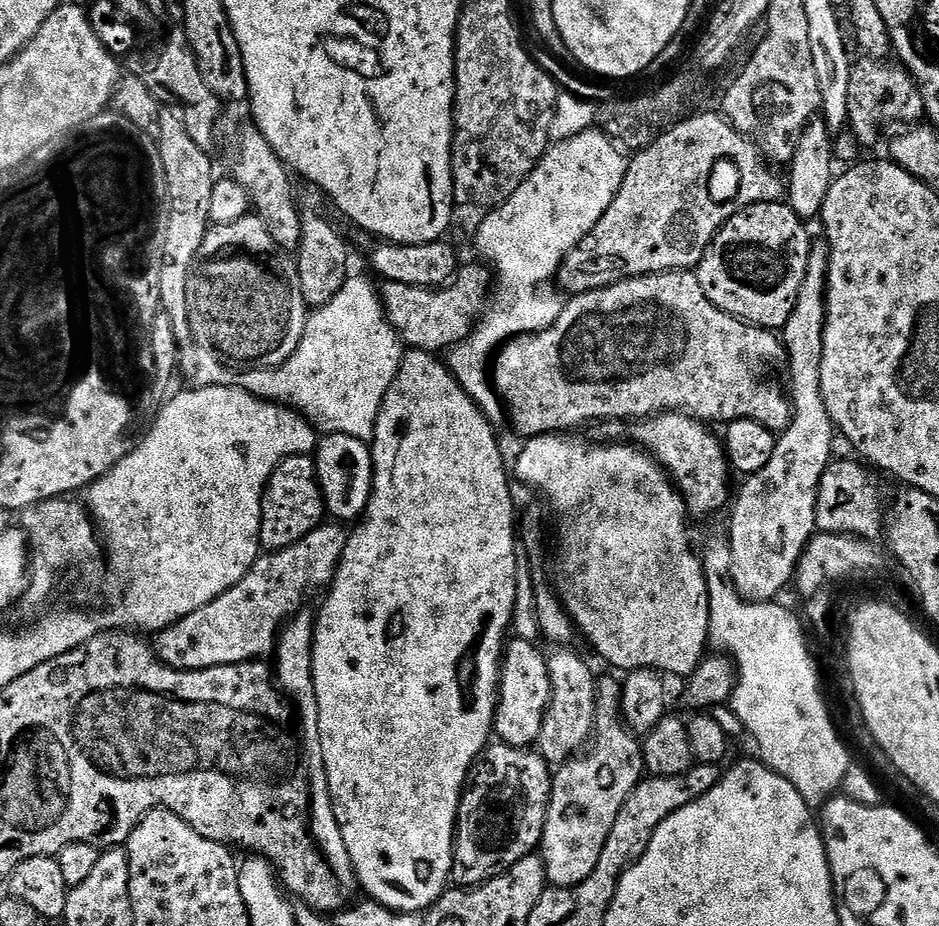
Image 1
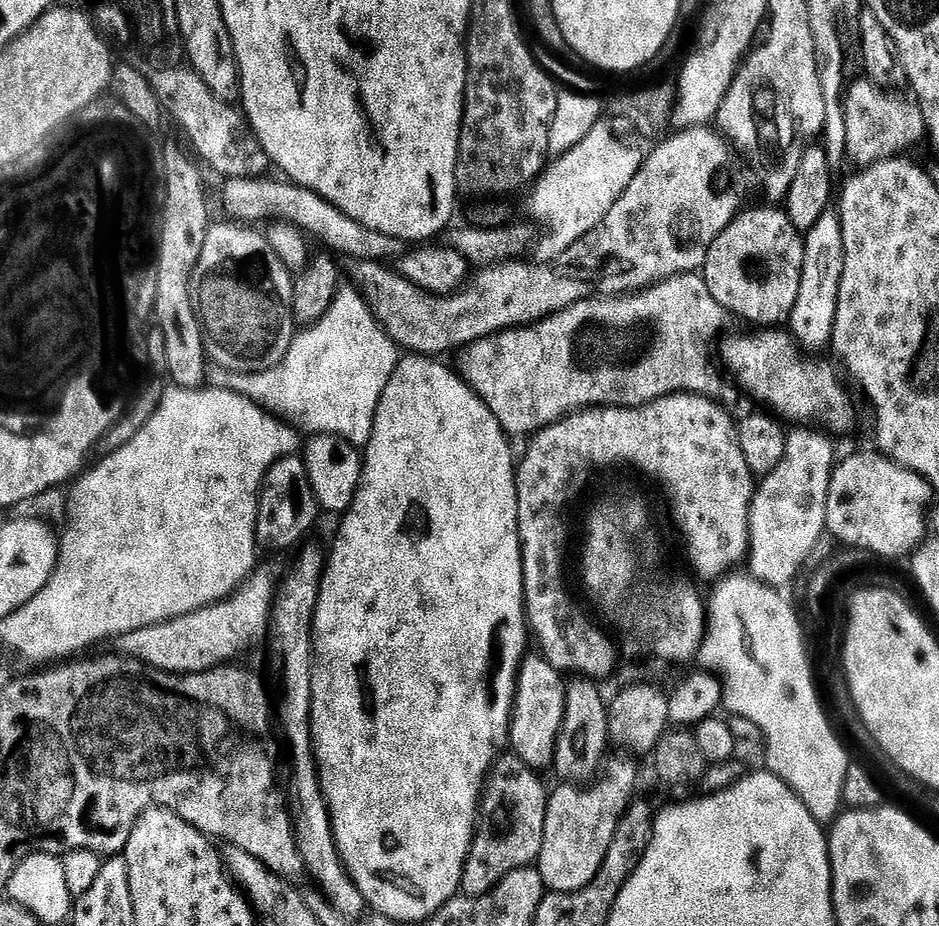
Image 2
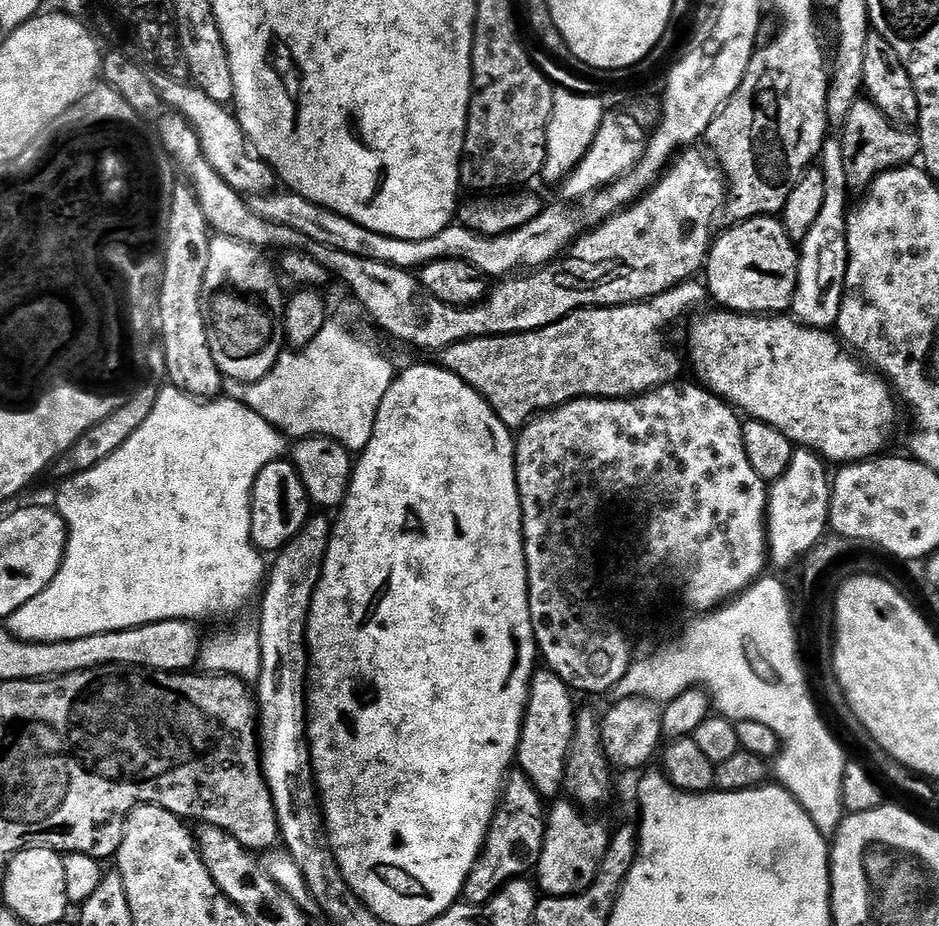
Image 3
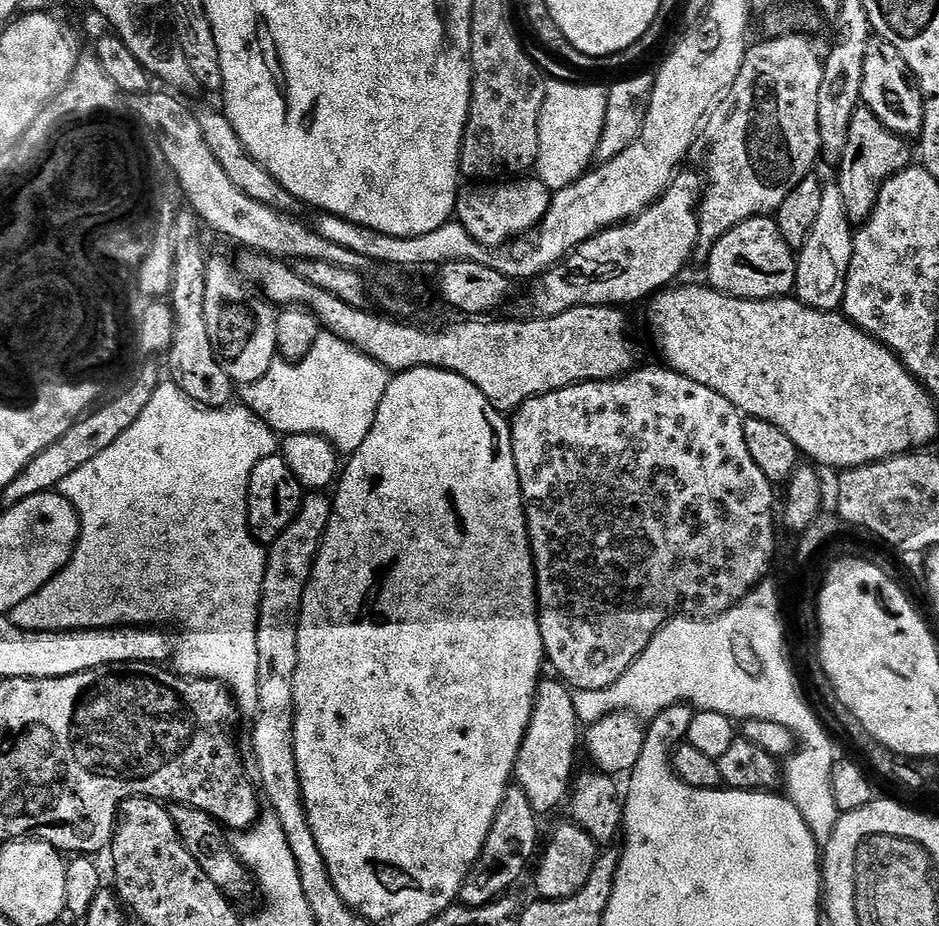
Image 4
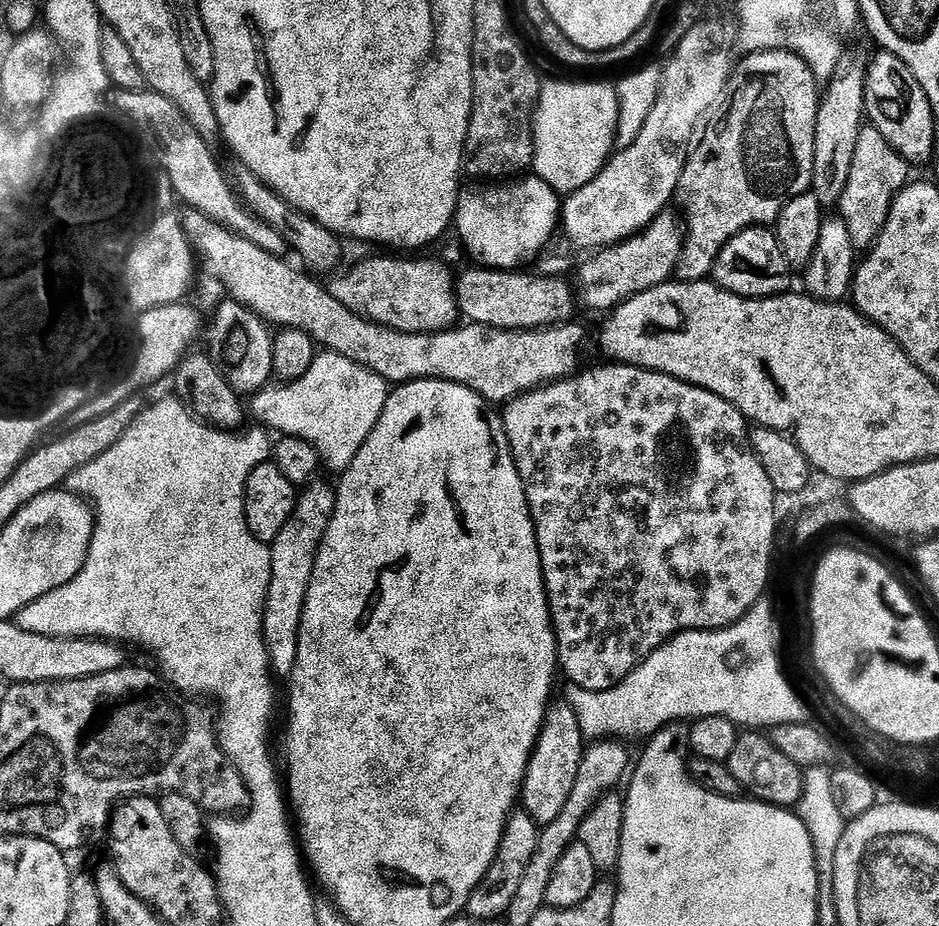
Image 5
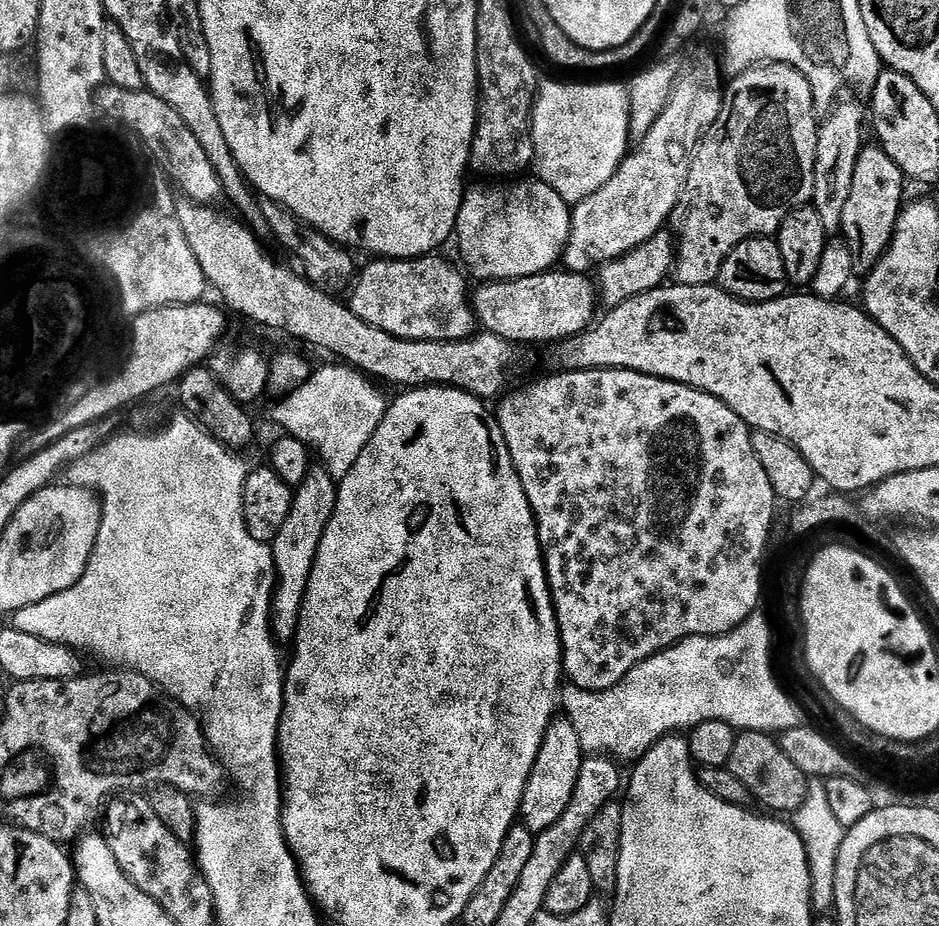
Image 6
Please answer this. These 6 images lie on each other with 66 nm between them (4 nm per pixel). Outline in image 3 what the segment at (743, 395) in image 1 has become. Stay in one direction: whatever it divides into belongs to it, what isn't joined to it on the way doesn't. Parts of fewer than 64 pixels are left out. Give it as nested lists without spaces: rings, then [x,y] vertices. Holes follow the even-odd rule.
[[[695,279],[686,280],[683,284],[677,284],[676,287],[668,289],[668,291],[653,296],[651,300],[638,300],[634,304],[616,304],[612,308],[580,308],[576,312],[572,312],[569,316],[563,316],[558,322],[554,322],[545,328],[539,328],[533,332],[519,332],[518,334],[510,334],[509,336],[478,336],[473,340],[463,340],[454,346],[445,348],[439,353],[439,363],[454,374],[458,374],[465,382],[474,389],[478,394],[482,394],[482,398],[492,407],[494,414],[498,414],[498,418],[502,418],[502,422],[508,428],[519,430],[528,423],[534,416],[548,411],[549,408],[558,408],[560,405],[577,400],[583,396],[601,396],[602,398],[627,398],[627,396],[641,396],[643,392],[648,392],[651,388],[660,388],[664,384],[670,384],[681,379],[680,371],[686,368],[685,361],[668,345],[668,327],[675,320],[680,320],[684,315],[695,313],[703,300],[709,299],[708,289],[703,283],[696,284]]]

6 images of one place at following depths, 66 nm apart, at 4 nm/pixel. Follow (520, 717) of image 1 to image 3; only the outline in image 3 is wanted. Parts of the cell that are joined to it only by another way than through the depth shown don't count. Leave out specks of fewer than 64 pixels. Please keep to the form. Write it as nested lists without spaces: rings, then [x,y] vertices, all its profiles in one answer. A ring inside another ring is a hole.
[[[541,667],[532,675],[528,709],[524,711],[524,725],[520,731],[520,744],[516,747],[515,763],[544,798],[549,798],[556,791],[559,793],[564,783],[568,751],[576,729],[578,703],[575,698],[568,683],[548,667]]]

